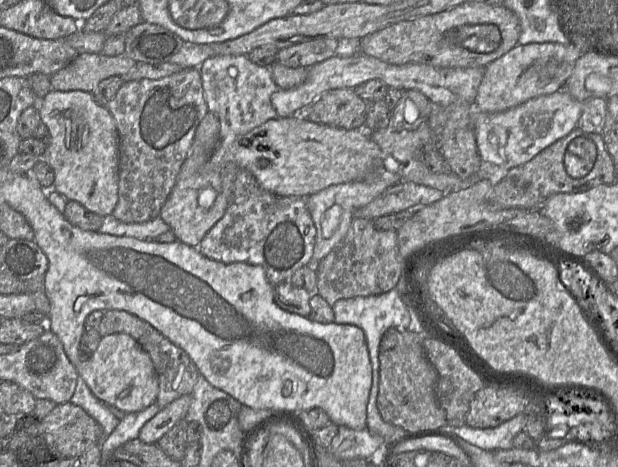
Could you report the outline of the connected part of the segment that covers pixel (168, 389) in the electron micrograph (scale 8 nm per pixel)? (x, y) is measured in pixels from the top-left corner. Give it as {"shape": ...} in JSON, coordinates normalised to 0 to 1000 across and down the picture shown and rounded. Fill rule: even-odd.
{"shape":[[[172,664],[155,704],[162,717],[172,719],[184,713],[202,713],[214,719],[225,739],[241,758],[256,814],[256,844],[251,863],[261,874],[298,846],[306,846],[324,803],[319,786],[291,743],[254,709],[239,690],[199,664]]]}

